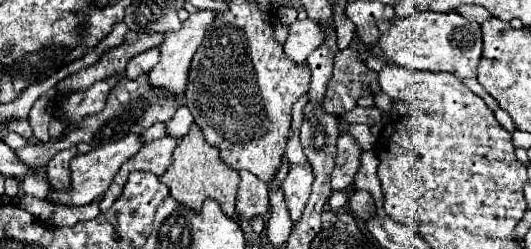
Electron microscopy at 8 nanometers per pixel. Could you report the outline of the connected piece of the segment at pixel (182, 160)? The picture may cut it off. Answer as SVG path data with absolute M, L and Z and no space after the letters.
M192 124L190 132L184 138L180 138L180 142L174 150L174 164L160 176L160 182L170 188L170 196L176 198L176 202L190 206L190 210L200 212L202 202L206 198L212 198L224 208L224 212L234 222L240 222L240 214L236 214L236 190L238 190L240 174L234 172L232 168L228 168L220 160L218 150L204 140L202 130L196 124Z

